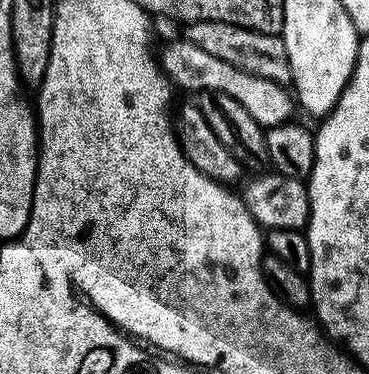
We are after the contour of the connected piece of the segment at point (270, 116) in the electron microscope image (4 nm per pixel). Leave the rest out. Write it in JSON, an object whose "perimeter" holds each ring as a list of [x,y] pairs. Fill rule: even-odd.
{"perimeter":[[[179,38],[164,46],[163,56],[161,52],[161,67],[176,89],[184,88],[192,94],[229,94],[229,98],[233,98],[233,102],[238,102],[253,117],[253,122],[260,124],[264,130],[288,123],[292,119],[291,111],[296,111],[297,108],[292,93],[284,85],[270,81],[269,78],[259,77],[257,73],[247,73],[237,66],[221,61],[220,58],[213,58],[212,55],[205,53],[201,46],[194,45],[186,38]]]}

